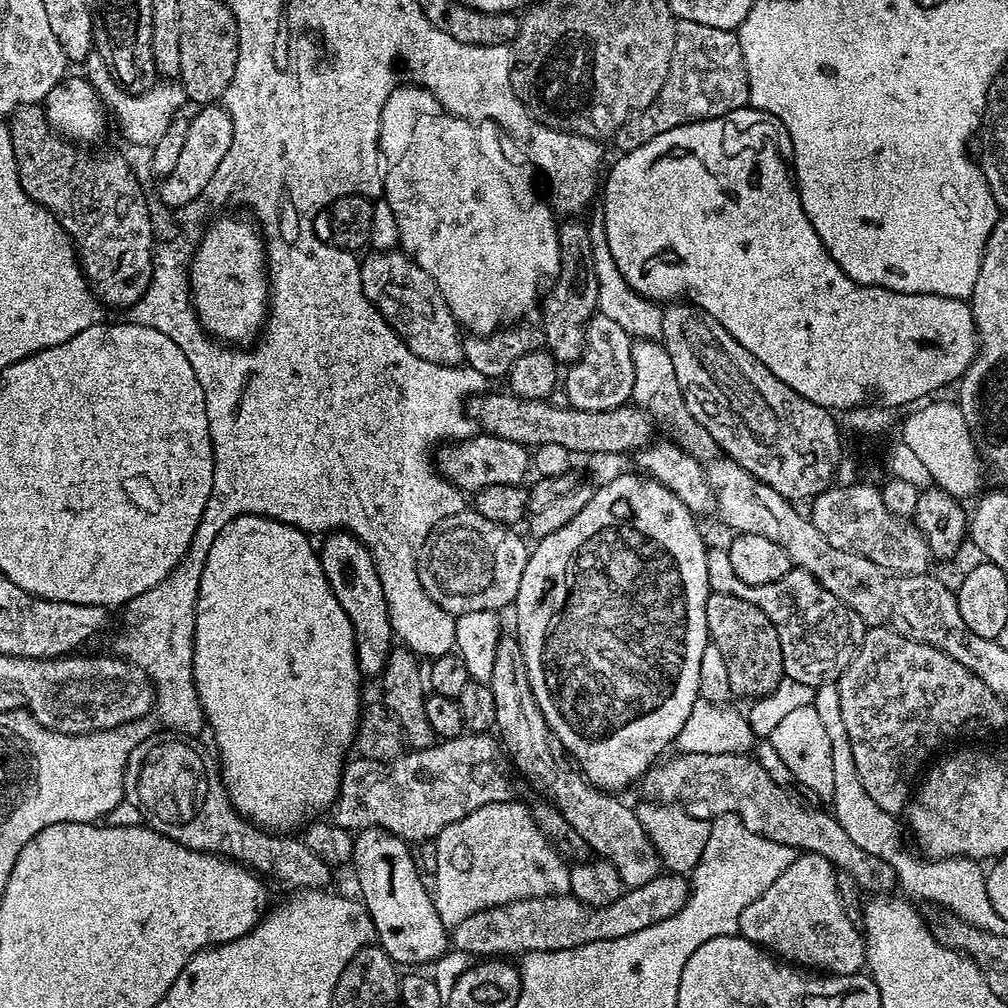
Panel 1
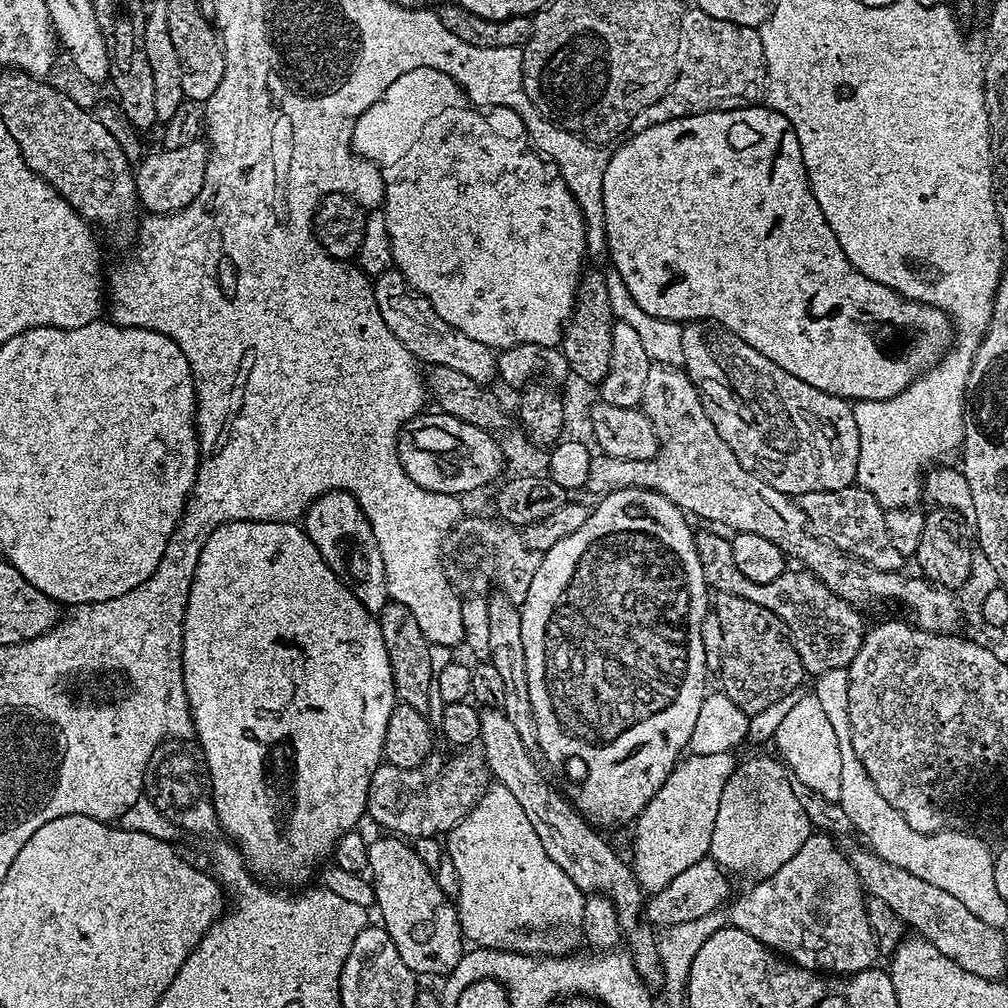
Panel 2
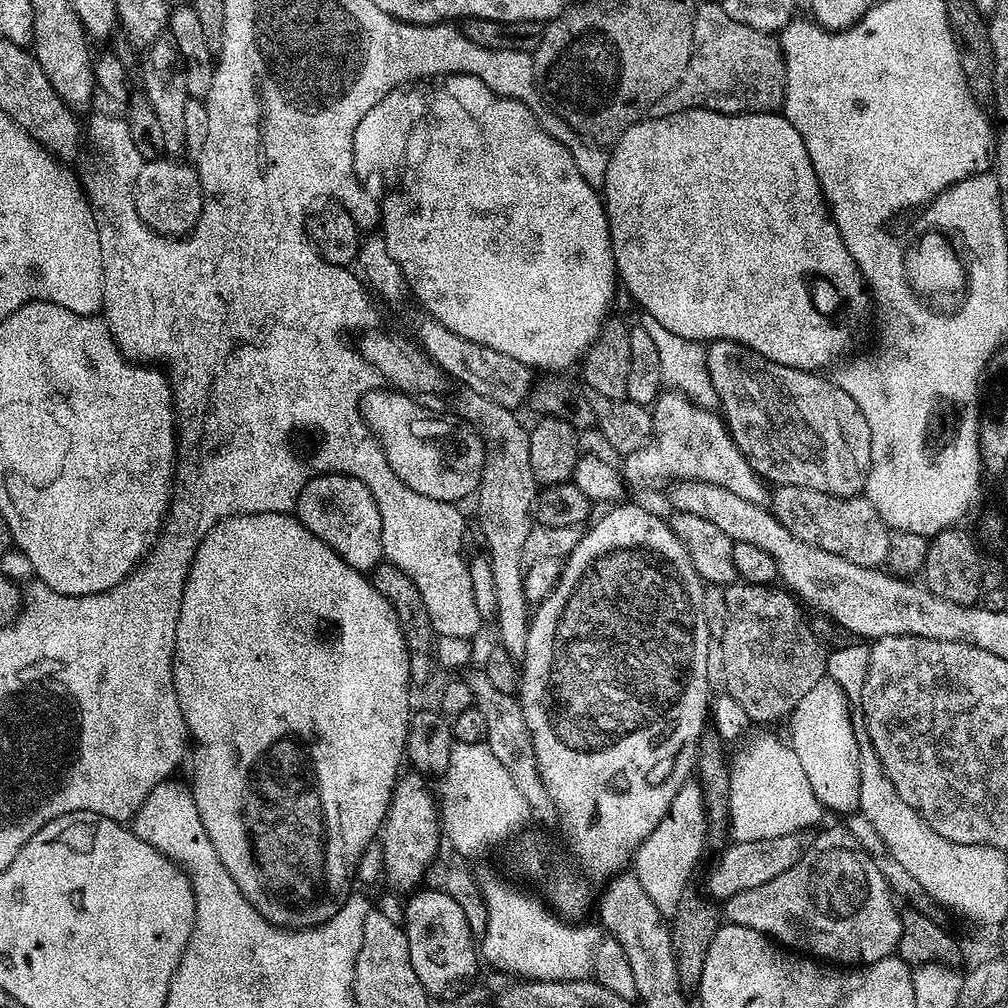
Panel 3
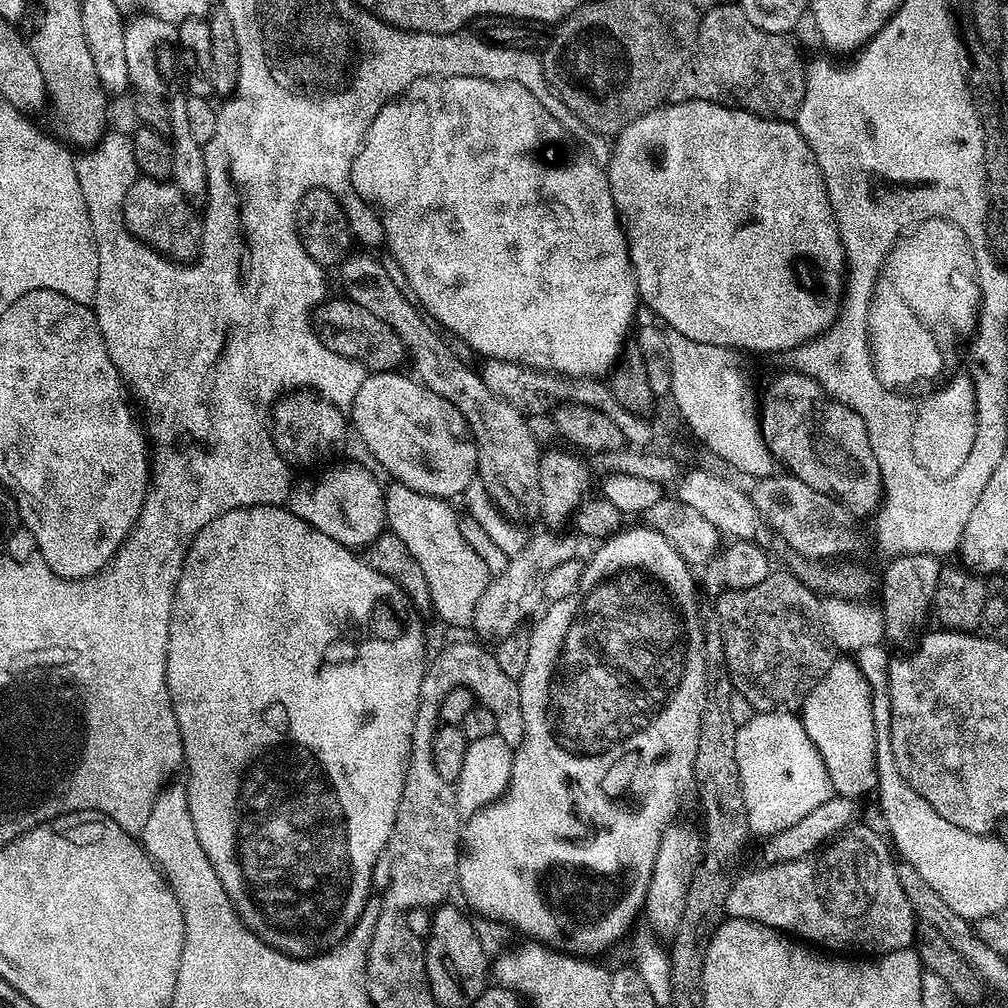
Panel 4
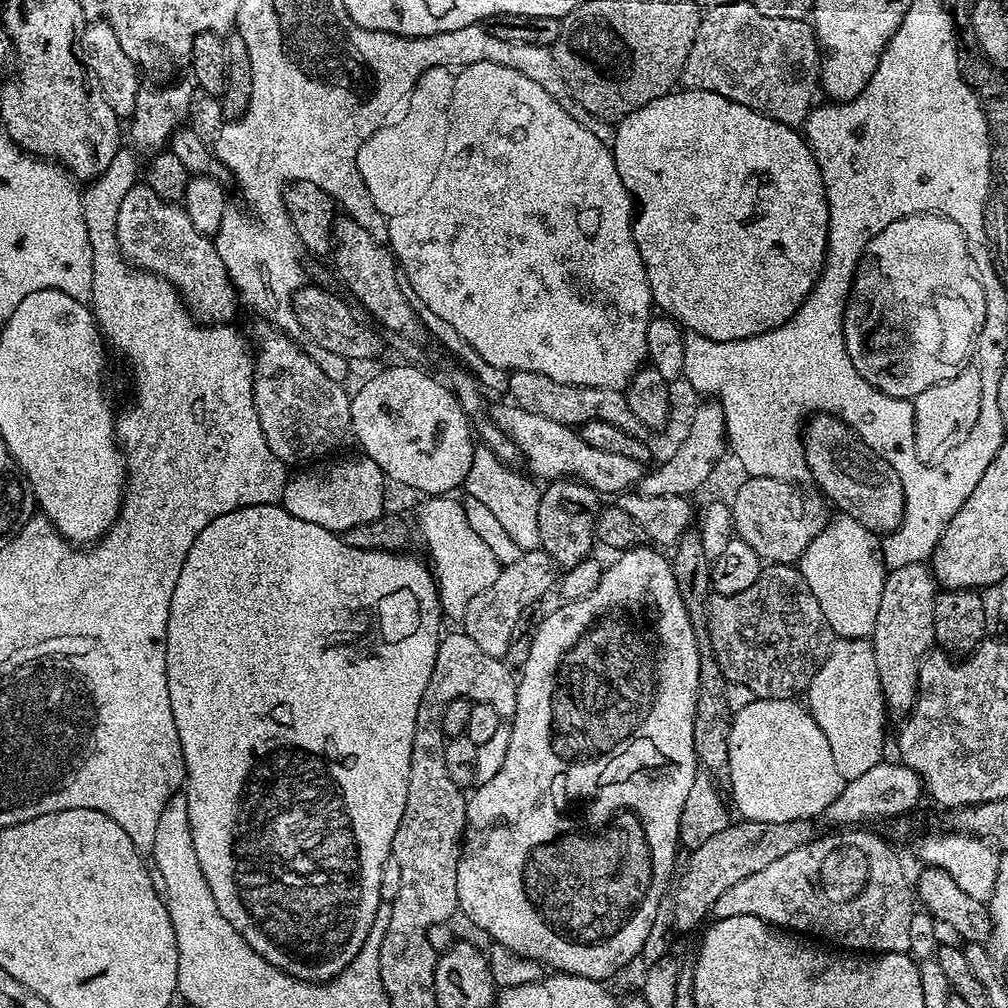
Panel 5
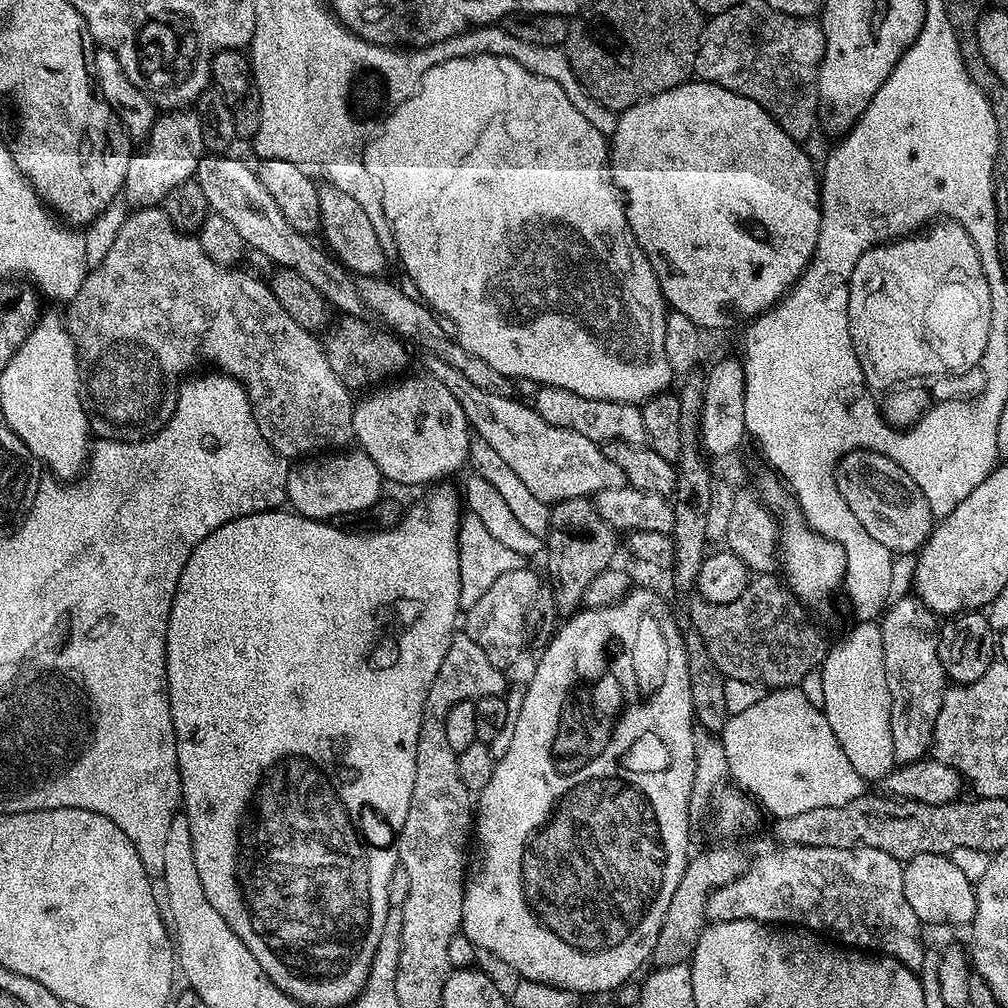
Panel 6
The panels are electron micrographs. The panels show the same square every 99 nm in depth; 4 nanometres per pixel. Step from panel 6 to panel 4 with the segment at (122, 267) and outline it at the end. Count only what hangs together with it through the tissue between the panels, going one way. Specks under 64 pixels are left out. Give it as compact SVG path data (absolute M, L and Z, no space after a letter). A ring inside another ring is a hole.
M151 178L133 179L126 190L124 199L124 221L128 231L133 236L163 252L170 260L188 262L197 255L200 247L202 220L192 209L193 201L185 196L177 184L167 179L154 180ZM300 390L277 399L270 420L272 441L278 454L297 469L308 468L311 464L326 459L343 442L344 424L346 428L346 416L341 409L335 408L319 395L307 396L306 393L307 391Z

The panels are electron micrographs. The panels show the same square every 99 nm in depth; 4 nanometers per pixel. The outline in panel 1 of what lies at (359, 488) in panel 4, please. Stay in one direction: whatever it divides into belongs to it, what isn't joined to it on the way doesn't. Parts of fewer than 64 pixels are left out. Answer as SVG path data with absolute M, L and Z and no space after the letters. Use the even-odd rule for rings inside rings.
M331 533L325 537L325 540L326 542L323 546L320 546L318 552L320 564L323 566L323 572L330 582L331 589L334 590L335 597L338 598L339 605L346 611L347 617L351 620L352 629L355 632L355 644L359 644L360 640L382 640L382 638L386 638L388 646L384 646L384 650L380 650L380 652L389 655L394 644L391 616L386 606L385 595L382 592L382 584L378 578L376 564L372 560L368 548L351 533Z

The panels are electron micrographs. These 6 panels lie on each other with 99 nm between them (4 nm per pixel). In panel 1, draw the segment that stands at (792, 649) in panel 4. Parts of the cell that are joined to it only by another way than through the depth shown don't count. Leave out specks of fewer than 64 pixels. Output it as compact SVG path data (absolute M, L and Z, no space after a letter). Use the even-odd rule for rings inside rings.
M709 591L706 602L706 626L710 644L718 648L729 674L730 692L733 697L757 698L770 694L785 677L782 646L774 622L750 602L730 594Z

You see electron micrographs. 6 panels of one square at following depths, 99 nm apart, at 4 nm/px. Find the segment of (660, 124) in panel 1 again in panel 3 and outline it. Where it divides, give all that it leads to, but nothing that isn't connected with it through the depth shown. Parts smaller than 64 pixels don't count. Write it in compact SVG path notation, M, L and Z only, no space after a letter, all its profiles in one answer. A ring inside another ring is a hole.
M701 3L694 18L694 46L680 81L654 106L652 116L669 116L701 108L738 116L746 112L776 112L784 107L786 66L775 35L742 26L726 14L723 3Z

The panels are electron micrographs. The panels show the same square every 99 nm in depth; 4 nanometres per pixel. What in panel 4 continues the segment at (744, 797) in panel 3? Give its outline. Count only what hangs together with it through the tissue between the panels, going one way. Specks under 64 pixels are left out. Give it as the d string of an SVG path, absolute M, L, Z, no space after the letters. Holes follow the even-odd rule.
M795 711L757 712L750 722L739 725L736 757L746 822L753 837L767 838L778 830L786 830L786 826L794 826L794 822L806 818L810 810L822 806L833 795L824 763Z

